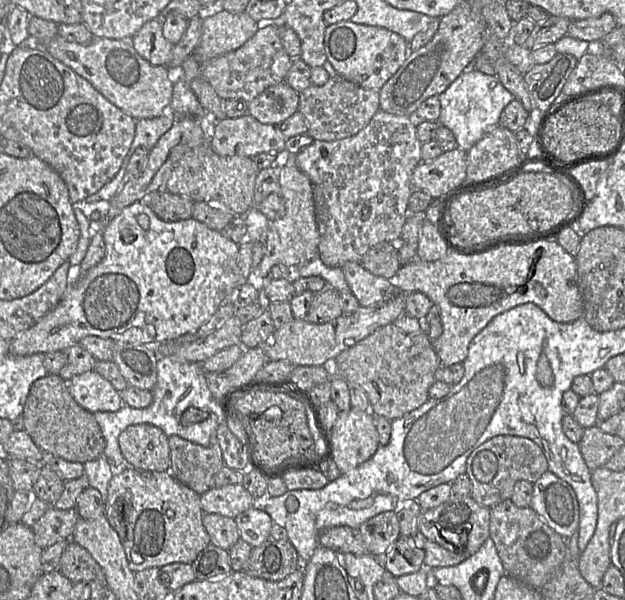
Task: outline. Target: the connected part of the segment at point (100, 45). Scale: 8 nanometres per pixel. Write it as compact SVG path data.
M29 35L28 41L23 45L42 48L51 54L89 81L108 101L135 120L154 118L161 115L165 109L171 108L174 71L167 66L150 64L136 52L131 39L94 38L88 44L79 44L59 36L50 41L33 41Z

